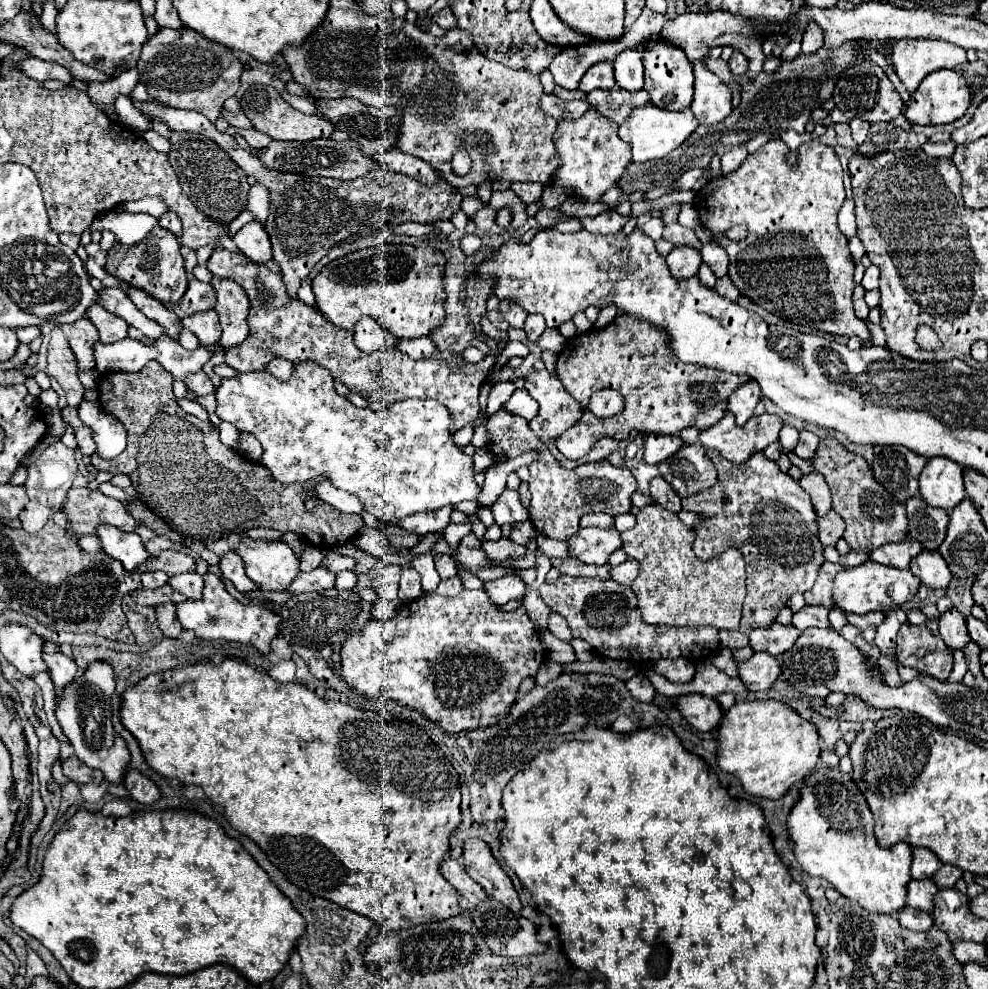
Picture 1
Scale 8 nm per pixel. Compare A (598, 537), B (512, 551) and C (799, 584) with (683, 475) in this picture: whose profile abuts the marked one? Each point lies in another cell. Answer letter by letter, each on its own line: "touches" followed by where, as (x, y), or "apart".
A: apart
B: apart
C: touches (713, 483)

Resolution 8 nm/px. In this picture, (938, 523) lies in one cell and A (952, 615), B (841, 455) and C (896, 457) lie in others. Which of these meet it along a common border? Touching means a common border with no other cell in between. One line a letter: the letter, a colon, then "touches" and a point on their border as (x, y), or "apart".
A: apart
B: touches (907, 518)
C: touches (911, 497)

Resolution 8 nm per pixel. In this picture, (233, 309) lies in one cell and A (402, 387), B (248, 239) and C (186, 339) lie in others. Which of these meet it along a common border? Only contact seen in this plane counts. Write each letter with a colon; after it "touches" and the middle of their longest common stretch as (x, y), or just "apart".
A: touches (248, 310)
B: apart
C: apart

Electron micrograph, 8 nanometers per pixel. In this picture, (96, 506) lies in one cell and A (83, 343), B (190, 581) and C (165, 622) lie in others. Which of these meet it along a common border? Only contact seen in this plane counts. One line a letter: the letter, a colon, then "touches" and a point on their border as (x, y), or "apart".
A: apart
B: apart
C: apart

